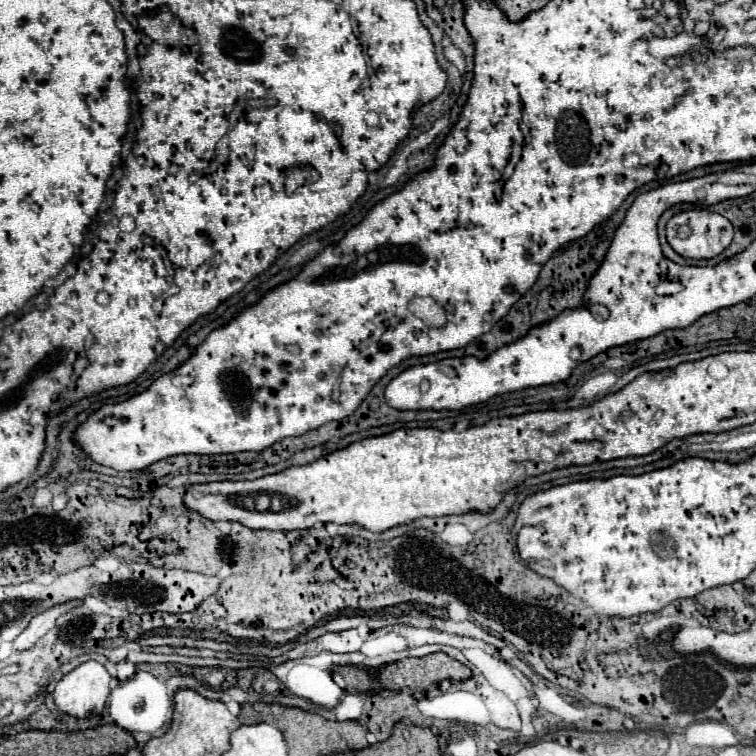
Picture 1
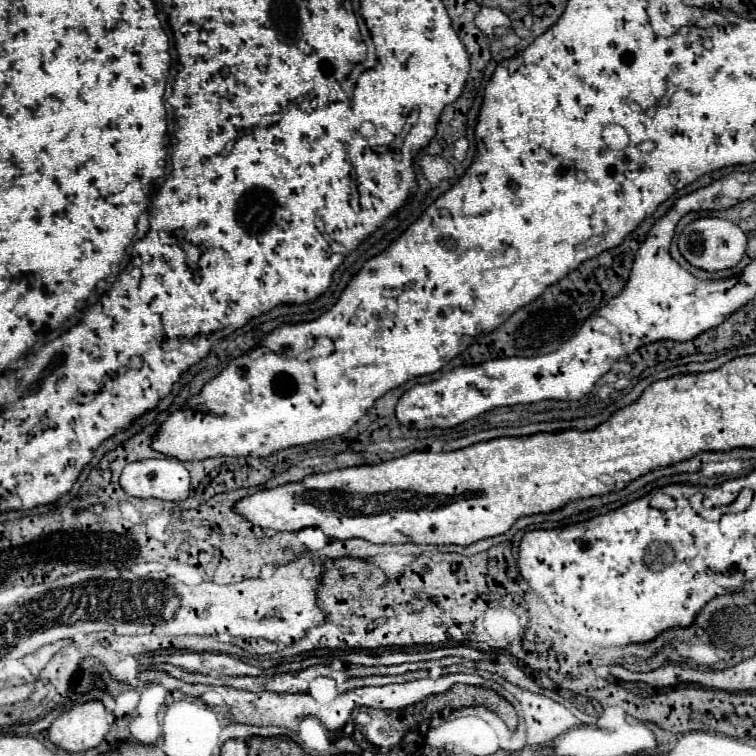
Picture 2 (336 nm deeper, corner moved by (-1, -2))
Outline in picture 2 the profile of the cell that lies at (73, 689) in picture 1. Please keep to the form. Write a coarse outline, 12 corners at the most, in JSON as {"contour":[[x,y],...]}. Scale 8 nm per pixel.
{"contour":[[91,700],[61,714],[47,732],[67,752],[97,748],[109,728]]}

